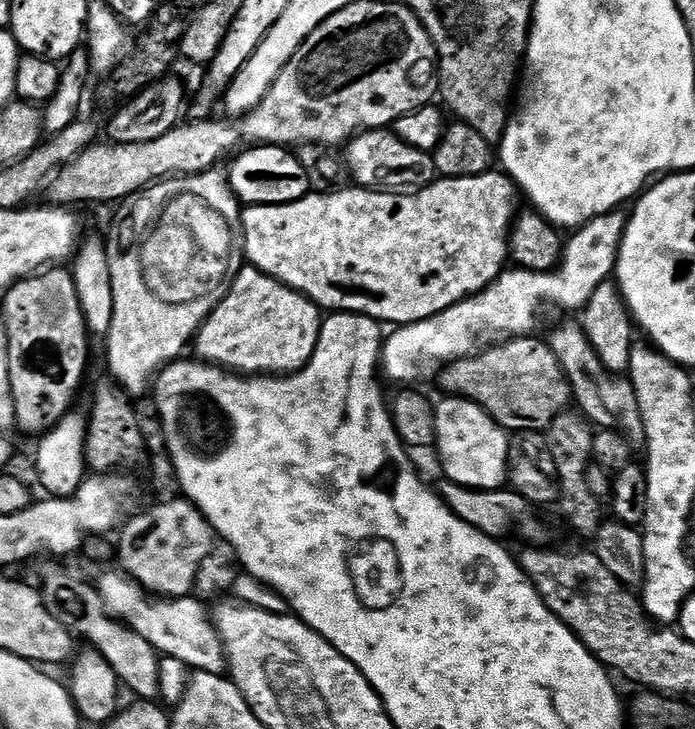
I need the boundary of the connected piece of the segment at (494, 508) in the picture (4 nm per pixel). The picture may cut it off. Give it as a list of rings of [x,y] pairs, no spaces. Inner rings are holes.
[[[447,478],[441,479],[441,484],[438,484],[438,491],[440,497],[444,499],[444,504],[449,510],[455,514],[458,518],[462,518],[470,526],[474,526],[474,530],[478,530],[482,534],[493,538],[505,538],[511,532],[521,532],[522,535],[528,539],[529,543],[537,544],[540,546],[547,545],[548,540],[548,528],[535,516],[533,505],[529,504],[526,498],[522,498],[518,493],[511,490],[505,490],[504,488],[495,488],[494,490],[478,490],[477,488],[467,488],[461,484],[455,484],[452,480]]]

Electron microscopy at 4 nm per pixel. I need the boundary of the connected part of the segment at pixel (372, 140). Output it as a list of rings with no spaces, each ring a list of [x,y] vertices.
[[[392,130],[361,132],[348,141],[346,151],[346,163],[351,179],[362,188],[419,190],[431,184],[438,176],[435,159],[429,153],[402,142]]]

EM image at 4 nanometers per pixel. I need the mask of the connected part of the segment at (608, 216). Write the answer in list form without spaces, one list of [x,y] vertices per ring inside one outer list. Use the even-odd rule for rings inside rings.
[[[617,210],[615,212],[607,212],[602,214],[598,218],[594,218],[590,222],[586,222],[581,228],[575,229],[571,233],[572,241],[569,239],[564,246],[564,254],[560,257],[559,264],[556,265],[555,269],[550,272],[527,272],[524,268],[513,267],[511,270],[506,270],[503,274],[494,281],[494,283],[488,287],[486,290],[482,290],[477,294],[477,296],[467,296],[462,302],[458,302],[454,306],[450,306],[446,310],[442,310],[438,314],[434,314],[430,318],[425,320],[419,320],[413,324],[405,324],[403,326],[397,327],[396,332],[393,336],[389,335],[384,341],[384,346],[382,349],[382,372],[385,377],[389,376],[394,383],[400,384],[396,386],[416,386],[419,380],[428,380],[439,373],[441,367],[446,364],[451,364],[453,360],[464,360],[467,356],[477,356],[479,352],[484,351],[486,348],[491,348],[494,341],[497,338],[515,338],[517,336],[527,336],[529,334],[535,333],[536,328],[536,315],[540,312],[540,307],[543,304],[553,304],[556,308],[561,308],[564,312],[575,312],[579,313],[587,303],[590,302],[591,295],[594,294],[594,290],[598,289],[600,283],[607,281],[609,277],[613,275],[616,271],[616,255],[620,249],[620,243],[624,237],[624,228],[628,225],[628,216],[623,213],[623,211]]]

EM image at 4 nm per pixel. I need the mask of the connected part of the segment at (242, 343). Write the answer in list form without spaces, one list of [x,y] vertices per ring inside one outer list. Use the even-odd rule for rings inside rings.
[[[245,266],[234,278],[226,298],[213,312],[194,337],[195,355],[203,363],[215,364],[237,374],[291,374],[301,372],[310,362],[318,346],[322,309],[309,296],[267,276],[262,270]]]

